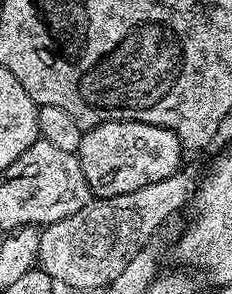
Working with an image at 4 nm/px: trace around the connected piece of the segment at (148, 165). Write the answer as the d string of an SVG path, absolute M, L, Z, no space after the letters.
M114 120L86 129L77 155L81 162L81 174L85 174L85 182L89 182L92 197L102 198L129 194L133 190L141 190L141 186L149 186L149 182L161 182L161 178L169 178L174 172L180 171L182 164L179 163L183 160L185 149L173 130L145 122Z

